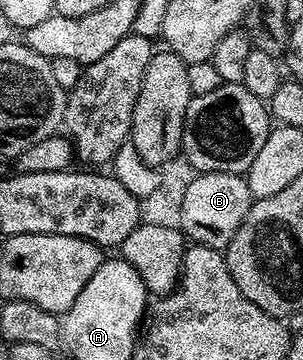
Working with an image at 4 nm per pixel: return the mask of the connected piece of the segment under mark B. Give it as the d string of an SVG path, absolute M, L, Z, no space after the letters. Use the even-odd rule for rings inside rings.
M204 171L187 183L179 199L178 226L192 244L223 251L233 241L252 205L249 185L243 175Z

